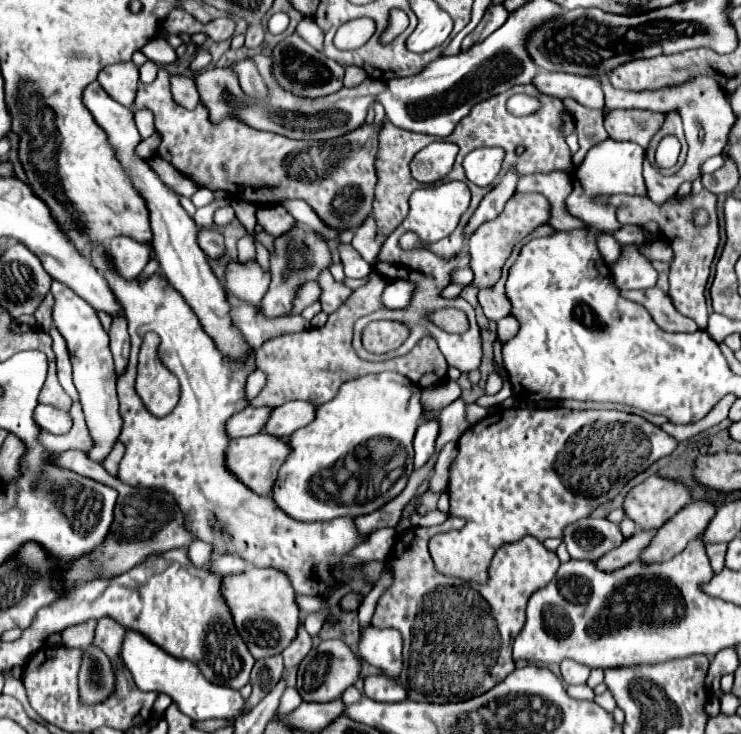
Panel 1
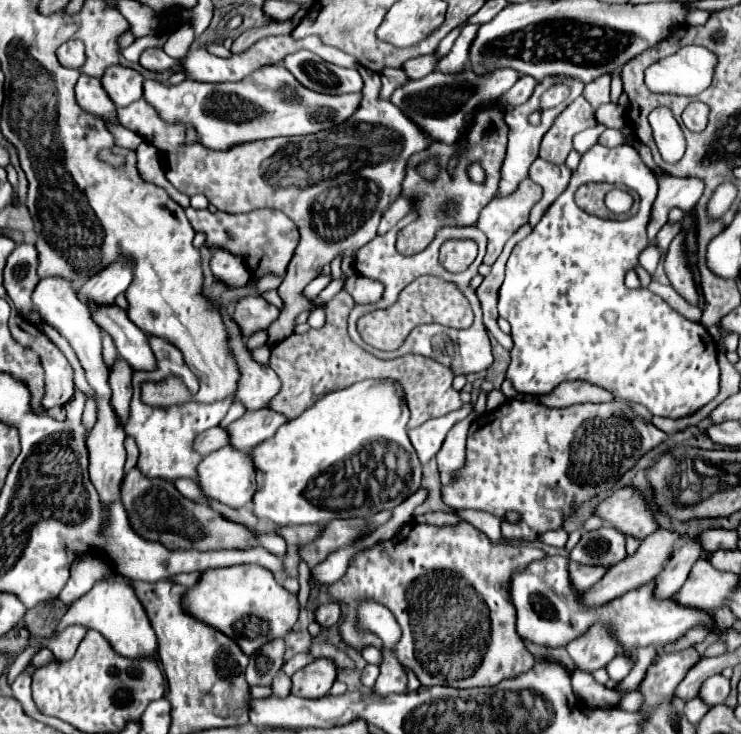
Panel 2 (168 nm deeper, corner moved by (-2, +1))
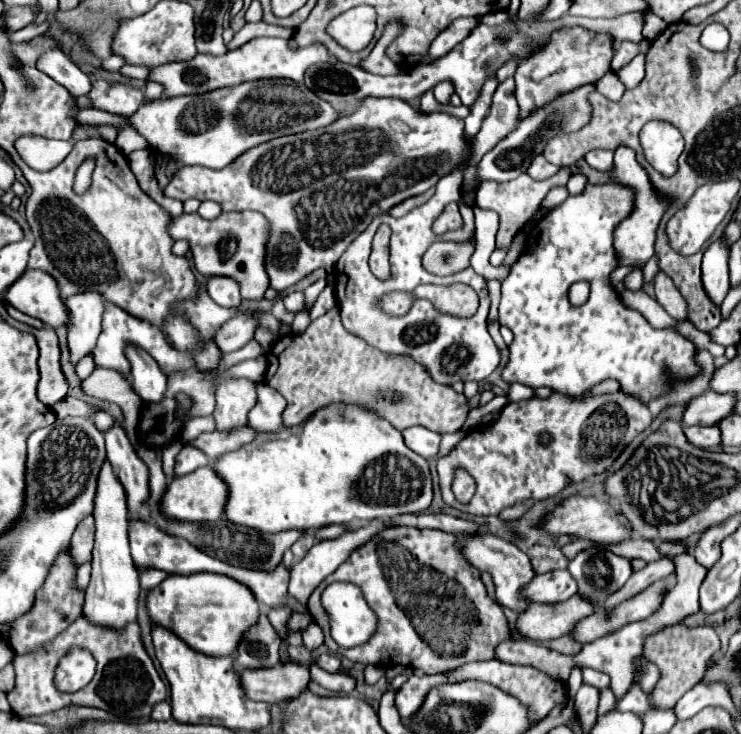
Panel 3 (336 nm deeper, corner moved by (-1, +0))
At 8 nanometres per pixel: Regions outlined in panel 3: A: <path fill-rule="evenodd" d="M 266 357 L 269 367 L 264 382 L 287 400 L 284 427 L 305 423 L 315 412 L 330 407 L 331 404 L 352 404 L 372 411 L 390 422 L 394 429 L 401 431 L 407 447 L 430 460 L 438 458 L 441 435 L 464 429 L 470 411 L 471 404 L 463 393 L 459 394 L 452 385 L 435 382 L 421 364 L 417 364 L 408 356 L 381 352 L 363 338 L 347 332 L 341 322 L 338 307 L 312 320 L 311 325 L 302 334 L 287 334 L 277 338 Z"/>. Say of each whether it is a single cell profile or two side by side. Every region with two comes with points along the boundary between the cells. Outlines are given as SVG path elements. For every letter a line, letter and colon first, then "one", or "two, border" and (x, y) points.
A: two, border (401, 431), (410, 425), (421, 425), (441, 434)

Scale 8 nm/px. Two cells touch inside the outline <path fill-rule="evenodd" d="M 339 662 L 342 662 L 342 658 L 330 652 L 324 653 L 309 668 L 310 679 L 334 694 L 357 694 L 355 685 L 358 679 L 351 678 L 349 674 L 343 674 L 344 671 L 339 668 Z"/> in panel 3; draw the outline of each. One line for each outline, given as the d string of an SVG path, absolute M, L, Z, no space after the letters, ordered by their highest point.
M330 652L324 653L324 655L321 655L315 660L316 665L319 665L323 670L330 673L341 672L342 668L339 668L339 662L342 662L342 658Z
M315 661L312 663L310 670L310 679L315 680L322 687L334 694L352 695L357 694L355 685L358 679L351 678L349 674L343 674L344 671L338 673L330 673L323 670Z

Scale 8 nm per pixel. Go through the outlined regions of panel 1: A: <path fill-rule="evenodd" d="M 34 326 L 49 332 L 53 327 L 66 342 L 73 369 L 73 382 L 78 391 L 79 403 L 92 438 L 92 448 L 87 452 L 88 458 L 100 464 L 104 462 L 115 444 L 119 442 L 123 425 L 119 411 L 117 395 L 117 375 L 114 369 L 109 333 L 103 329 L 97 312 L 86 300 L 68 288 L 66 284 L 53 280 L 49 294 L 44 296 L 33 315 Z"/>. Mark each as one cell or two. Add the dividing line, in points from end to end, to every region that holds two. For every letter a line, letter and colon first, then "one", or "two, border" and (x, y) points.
A: two, border (49, 293), (53, 300), (51, 305), (53, 326)

